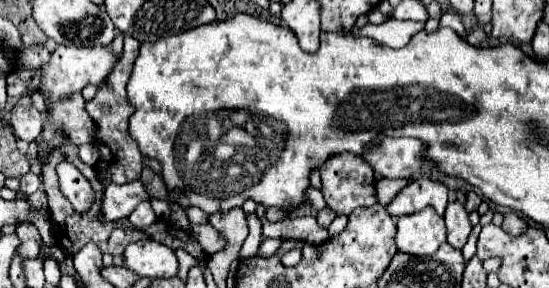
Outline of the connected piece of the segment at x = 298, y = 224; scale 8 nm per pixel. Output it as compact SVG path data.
M262 204L257 205L256 212L258 212L260 220L262 220L262 236L282 238L282 240L302 240L302 242L308 242L308 244L322 244L322 242L326 242L330 238L328 230L318 226L314 216L268 222L265 211L266 208Z

